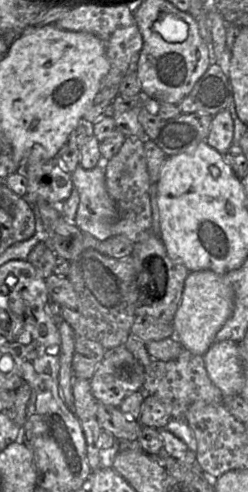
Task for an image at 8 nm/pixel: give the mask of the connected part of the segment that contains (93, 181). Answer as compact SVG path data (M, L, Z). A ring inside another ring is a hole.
M104 160L103 164L99 163L96 167L90 170L86 170L79 165L71 173L72 183L80 197L75 223L83 233L88 233L99 241L105 241L113 236L112 225L118 219L117 208L106 189L106 162L107 161Z

